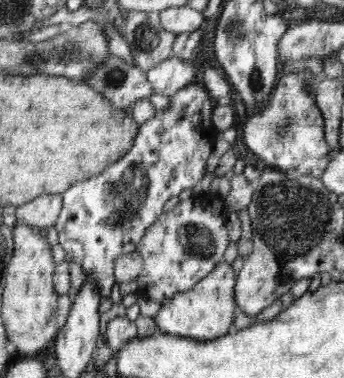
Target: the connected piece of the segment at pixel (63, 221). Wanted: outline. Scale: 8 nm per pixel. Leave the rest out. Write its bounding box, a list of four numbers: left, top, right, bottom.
[54,82,218,300]

